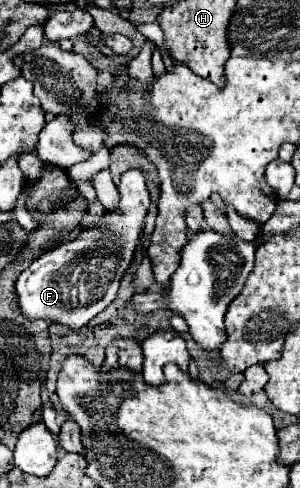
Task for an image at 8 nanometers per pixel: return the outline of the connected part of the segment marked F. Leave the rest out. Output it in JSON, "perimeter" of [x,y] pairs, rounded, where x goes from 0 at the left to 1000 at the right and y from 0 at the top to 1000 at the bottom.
{"perimeter":[[[427,348],[387,385],[400,414],[353,434],[353,443],[387,443],[380,451],[327,451],[247,492],[207,496],[180,512],[153,512],[60,566],[53,602],[67,635],[100,656],[147,652],[160,660],[200,660],[233,676],[267,676],[387,611],[400,574],[447,533],[447,512],[467,496],[480,447],[500,426],[500,398],[467,348]]]}

